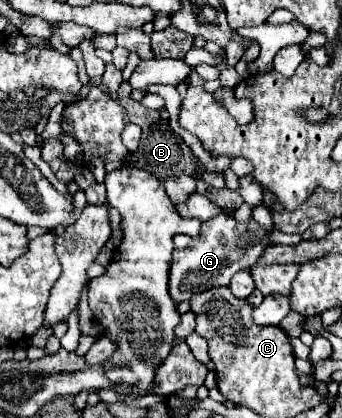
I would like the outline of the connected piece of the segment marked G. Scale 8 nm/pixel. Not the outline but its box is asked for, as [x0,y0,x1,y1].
[169,214,269,304]

